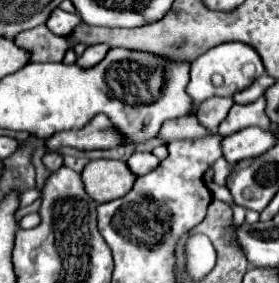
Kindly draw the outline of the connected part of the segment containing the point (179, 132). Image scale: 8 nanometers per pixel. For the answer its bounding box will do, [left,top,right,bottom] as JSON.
[160,116,210,142]

